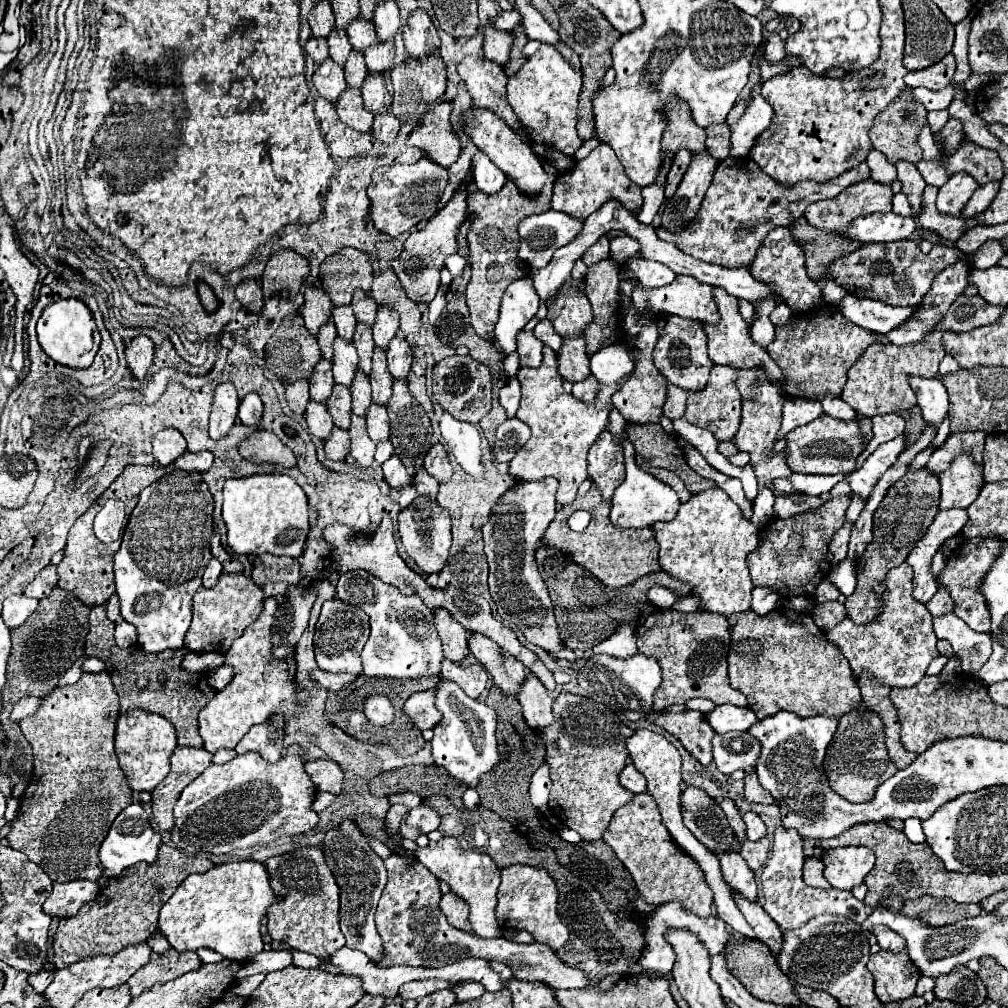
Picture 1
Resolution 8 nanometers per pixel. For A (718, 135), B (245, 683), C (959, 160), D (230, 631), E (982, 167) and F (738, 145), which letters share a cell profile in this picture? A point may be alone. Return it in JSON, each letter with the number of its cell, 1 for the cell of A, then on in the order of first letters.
{"A":1,"B":2,"C":3,"D":4,"E":3,"F":5}

